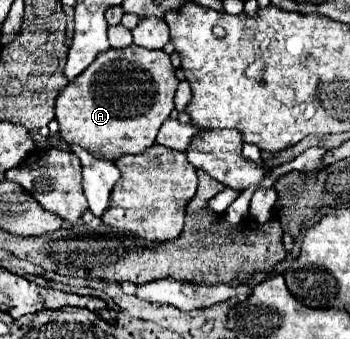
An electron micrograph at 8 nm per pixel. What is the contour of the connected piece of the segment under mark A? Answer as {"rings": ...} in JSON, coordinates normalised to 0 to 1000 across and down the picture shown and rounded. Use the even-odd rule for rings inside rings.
{"rings":[[[397,133],[357,145],[311,145],[277,162],[271,186],[231,215],[209,245],[197,245],[163,286],[157,345],[169,357],[169,386],[191,422],[220,422],[283,469],[340,469],[357,451],[409,451],[443,422],[454,375],[500,322],[494,286],[506,268],[500,198],[471,150],[426,150]]]}

